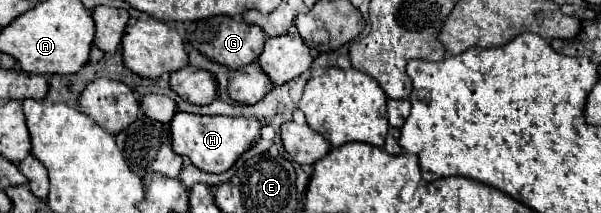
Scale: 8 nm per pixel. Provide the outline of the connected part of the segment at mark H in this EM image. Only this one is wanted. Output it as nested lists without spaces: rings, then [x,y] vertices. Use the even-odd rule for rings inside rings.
[[[176,112],[170,122],[172,148],[180,156],[188,156],[190,162],[204,172],[226,172],[246,150],[260,140],[262,122],[258,118],[244,116],[198,116],[188,112]]]

